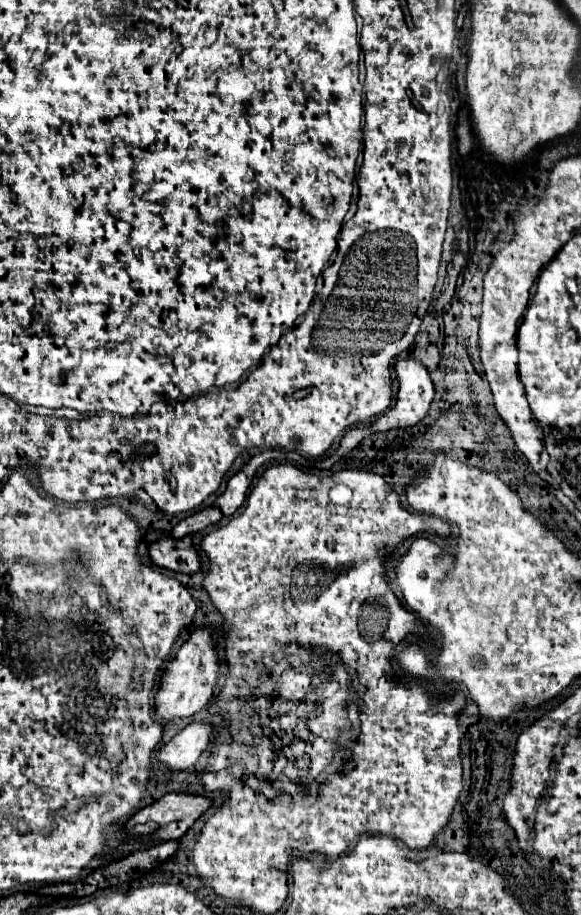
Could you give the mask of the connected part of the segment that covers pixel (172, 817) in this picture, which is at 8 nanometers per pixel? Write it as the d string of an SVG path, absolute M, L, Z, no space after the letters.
M168 793L162 799L154 801L152 805L140 809L130 821L128 827L134 823L158 823L158 831L154 839L180 839L192 823L212 807L214 799L194 793Z

